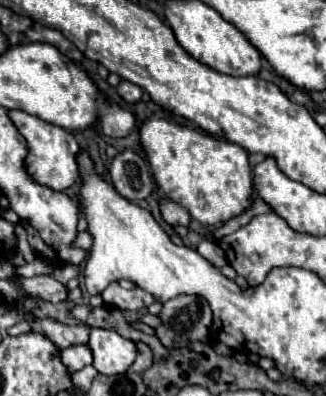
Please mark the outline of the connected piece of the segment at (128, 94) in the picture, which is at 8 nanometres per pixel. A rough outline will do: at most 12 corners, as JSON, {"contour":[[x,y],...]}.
{"contour":[[122,80],[118,94],[124,102],[134,104],[142,96],[142,88]]}

